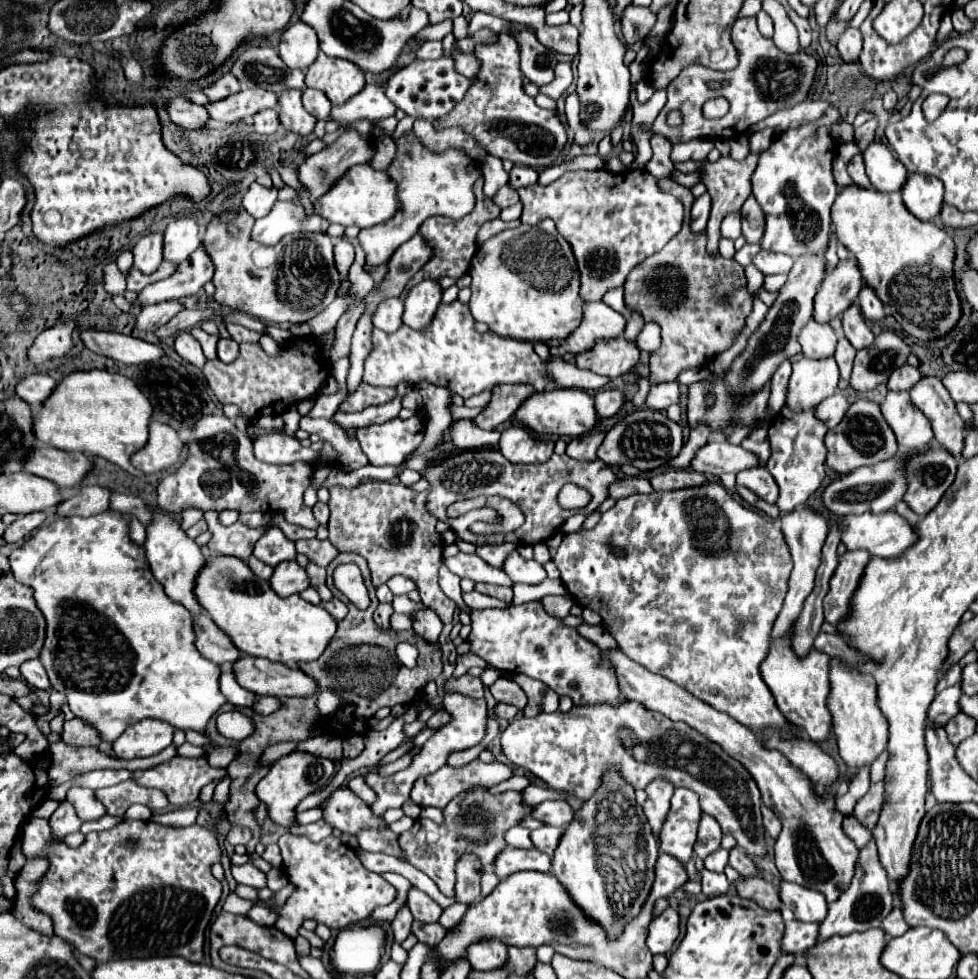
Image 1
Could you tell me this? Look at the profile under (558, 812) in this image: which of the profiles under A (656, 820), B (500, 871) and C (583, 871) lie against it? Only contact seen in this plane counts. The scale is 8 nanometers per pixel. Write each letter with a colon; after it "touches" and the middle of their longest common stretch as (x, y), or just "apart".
A: apart
B: apart
C: touches (570, 820)

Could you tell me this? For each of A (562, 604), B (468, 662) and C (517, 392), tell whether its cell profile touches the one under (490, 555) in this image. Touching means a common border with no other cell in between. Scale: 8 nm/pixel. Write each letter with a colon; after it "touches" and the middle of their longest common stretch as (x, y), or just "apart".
A: apart
B: apart
C: apart

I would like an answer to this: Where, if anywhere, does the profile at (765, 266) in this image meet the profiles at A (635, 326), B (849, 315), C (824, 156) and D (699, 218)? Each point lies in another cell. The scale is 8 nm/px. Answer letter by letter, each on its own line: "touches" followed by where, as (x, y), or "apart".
A: apart
B: apart
C: touches (778, 252)
D: apart

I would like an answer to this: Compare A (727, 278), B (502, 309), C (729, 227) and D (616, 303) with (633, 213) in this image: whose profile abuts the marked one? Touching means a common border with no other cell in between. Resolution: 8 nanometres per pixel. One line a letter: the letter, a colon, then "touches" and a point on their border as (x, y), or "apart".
A: touches (671, 239)
B: touches (571, 248)
C: apart
D: touches (611, 289)

